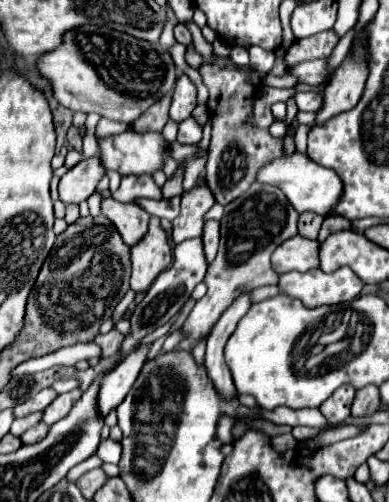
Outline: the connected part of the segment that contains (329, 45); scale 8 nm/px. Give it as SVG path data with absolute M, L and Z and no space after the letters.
M335 30L319 32L315 36L307 36L301 40L295 40L291 48L287 50L287 64L297 64L299 60L313 60L313 58L323 58L333 52L337 46L339 36Z

